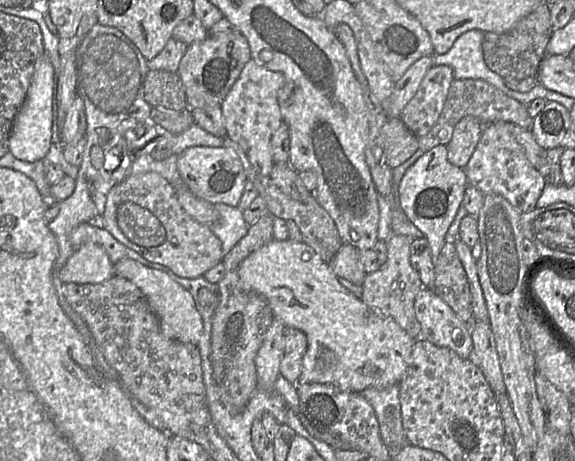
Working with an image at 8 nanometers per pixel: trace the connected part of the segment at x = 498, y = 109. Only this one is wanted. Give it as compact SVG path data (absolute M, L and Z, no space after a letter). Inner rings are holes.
M454 79L437 122L426 135L418 138L419 148L425 153L437 145L447 145L455 125L466 116L479 119L485 126L494 122L507 122L522 129L530 129L532 123L526 106L508 96L503 90L481 79Z

